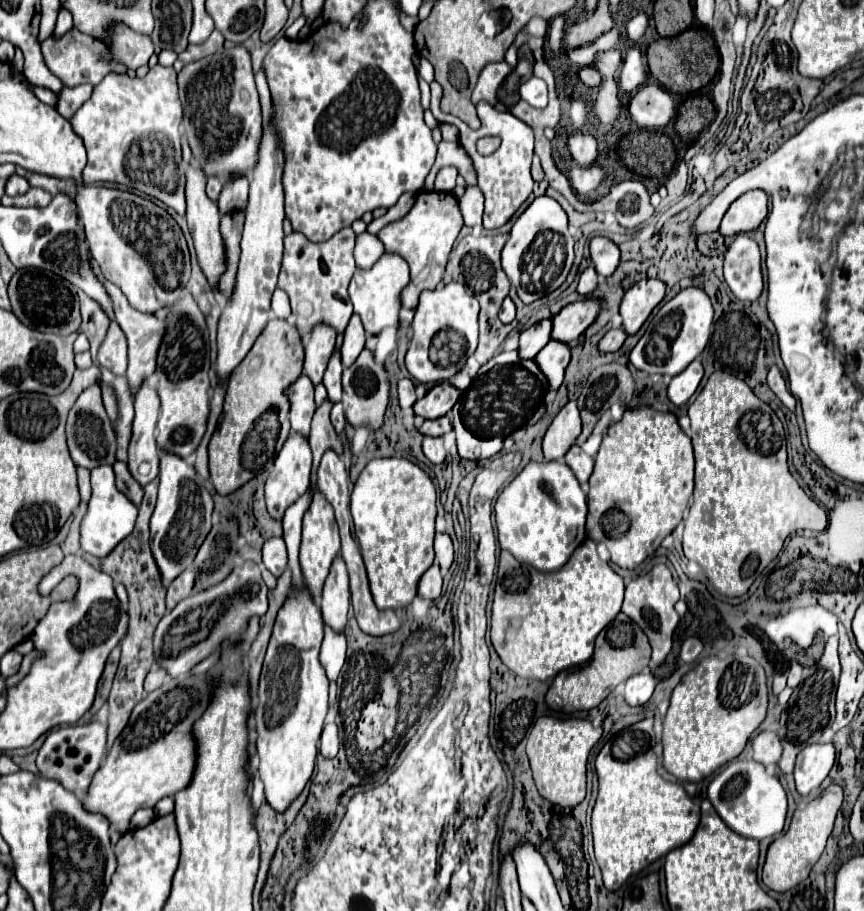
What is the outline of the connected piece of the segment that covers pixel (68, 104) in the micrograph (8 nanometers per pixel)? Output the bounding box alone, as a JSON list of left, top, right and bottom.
[56,85,94,119]

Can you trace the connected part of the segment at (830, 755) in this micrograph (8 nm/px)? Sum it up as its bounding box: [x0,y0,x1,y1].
[794,743,834,795]

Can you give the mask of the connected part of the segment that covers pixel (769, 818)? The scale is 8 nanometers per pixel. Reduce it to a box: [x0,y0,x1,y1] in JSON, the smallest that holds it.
[708,761,786,839]

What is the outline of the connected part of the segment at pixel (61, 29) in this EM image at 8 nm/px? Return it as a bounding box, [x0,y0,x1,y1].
[54,11,73,38]

